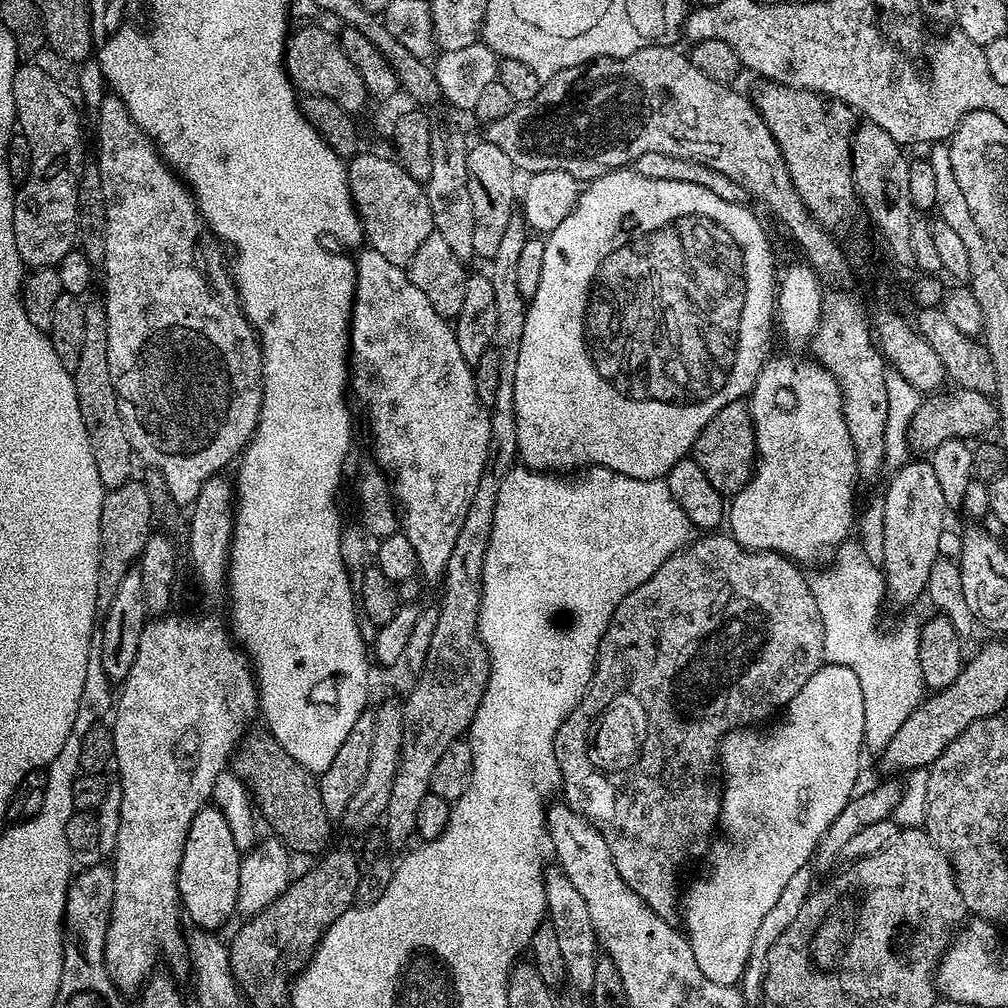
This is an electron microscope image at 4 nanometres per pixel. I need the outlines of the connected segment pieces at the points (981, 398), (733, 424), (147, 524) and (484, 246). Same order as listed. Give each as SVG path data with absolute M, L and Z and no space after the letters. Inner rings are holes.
M953 387L952 392L932 394L918 406L908 427L908 447L916 454L931 454L947 440L968 440L997 427L1000 412L995 399L989 393Z
M735 400L722 406L722 410L718 410L710 422L706 422L702 434L698 434L690 459L702 466L702 474L710 478L710 486L714 486L714 490L721 494L742 491L752 479L752 470L756 466L756 435L751 407L744 400Z
M136 478L111 489L105 495L100 519L100 573L96 591L96 603L101 609L106 610L111 606L122 578L126 578L126 574L133 571L148 537L153 535L154 523L151 518L151 506L146 486Z
M487 142L472 144L468 149L468 189L470 202L474 202L474 250L479 259L491 262L494 254L498 254L498 242L502 234L506 234L506 222L514 214L518 204L518 169L510 162L510 158L498 146Z

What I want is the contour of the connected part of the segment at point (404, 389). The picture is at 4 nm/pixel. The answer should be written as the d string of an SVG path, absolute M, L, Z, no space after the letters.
M365 247L363 251L361 256L355 257L356 299L352 301L352 323L350 325L350 364L354 369L354 375L350 380L350 388L354 396L356 392L365 414L368 415L368 428L372 431L373 442L376 443L377 461L375 460L375 463L390 473L392 495L402 513L402 531L410 542L410 546L414 546L419 575L421 577L424 575L428 580L439 581L450 562L454 542L458 542L458 530L462 530L462 522L466 519L466 510L470 510L474 490L478 490L478 482L483 478L484 470L488 466L490 412L474 390L473 365L468 364L466 358L462 358L462 350L458 350L453 325L445 317L440 316L438 310L434 310L434 306L430 306L430 298L426 298L426 294L422 294L422 290L418 290L418 286L414 286L414 282L404 268L386 262L386 258L382 258L382 254L378 254L373 248Z

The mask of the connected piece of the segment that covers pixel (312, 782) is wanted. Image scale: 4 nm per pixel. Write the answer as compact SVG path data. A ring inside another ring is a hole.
M251 729L230 758L230 770L245 781L259 815L274 830L273 835L291 853L321 853L330 838L330 817L322 803L319 779L292 758L267 729Z

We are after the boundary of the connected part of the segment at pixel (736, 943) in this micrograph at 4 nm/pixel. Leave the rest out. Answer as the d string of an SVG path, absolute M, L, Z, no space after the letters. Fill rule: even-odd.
M826 662L810 682L794 694L775 722L761 728L735 728L721 740L718 749L718 768L722 773L719 835L711 841L706 853L706 860L712 865L689 888L687 885L682 896L682 928L702 974L706 974L710 982L736 986L744 979L750 946L754 946L754 933L762 918L766 918L774 902L778 902L792 875L798 874L800 868L809 867L824 831L838 814L842 814L857 791L860 748L865 747L865 722L862 686L858 686L858 678L849 668Z

